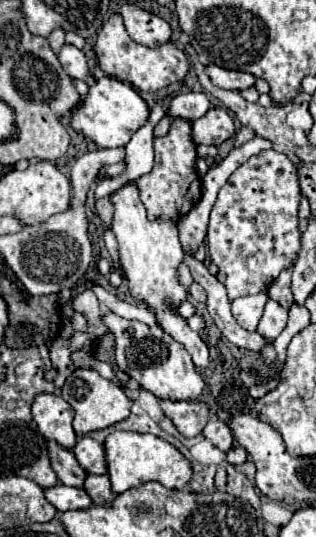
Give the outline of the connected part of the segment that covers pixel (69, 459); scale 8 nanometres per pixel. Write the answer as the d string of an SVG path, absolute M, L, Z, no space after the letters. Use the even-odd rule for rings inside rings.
M49 442L49 454L51 454L51 460L53 460L53 470L57 472L59 480L65 486L83 488L87 472L85 472L85 468L81 468L75 454L71 450L61 448L57 442Z

